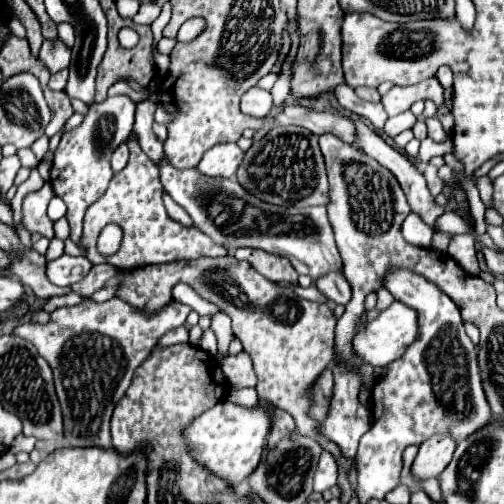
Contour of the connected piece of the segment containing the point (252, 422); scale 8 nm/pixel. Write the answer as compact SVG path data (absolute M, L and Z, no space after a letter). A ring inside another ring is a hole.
M222 400L204 416L198 416L188 428L186 428L186 442L190 446L192 456L204 464L210 472L216 472L216 476L228 480L232 486L248 478L254 468L258 466L266 438L272 428L272 402L268 400L258 400L254 408L246 408L228 400Z

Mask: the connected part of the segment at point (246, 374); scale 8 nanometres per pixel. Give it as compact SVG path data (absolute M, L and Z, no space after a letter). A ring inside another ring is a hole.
M240 352L236 356L226 356L220 362L220 368L228 376L228 382L232 388L244 388L244 386L256 384L256 372L246 352Z

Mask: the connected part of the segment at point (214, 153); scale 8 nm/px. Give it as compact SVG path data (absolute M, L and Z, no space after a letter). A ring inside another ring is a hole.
M228 142L210 148L196 168L204 172L204 176L232 178L240 168L242 160L244 160L244 150L236 142Z

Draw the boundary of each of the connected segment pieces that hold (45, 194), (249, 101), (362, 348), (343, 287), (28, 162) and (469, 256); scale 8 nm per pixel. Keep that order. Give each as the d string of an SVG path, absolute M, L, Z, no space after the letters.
M46 182L40 190L28 194L22 202L22 220L20 226L24 226L30 232L40 232L46 238L54 238L52 220L46 214L46 206L52 200L54 192L52 186Z
M250 88L244 96L242 96L242 104L240 104L244 114L250 116L268 116L272 112L272 94L270 90L264 88Z
M394 302L376 320L368 322L366 330L354 336L356 354L370 366L386 366L398 360L418 336L418 312L402 302Z
M328 272L316 280L316 288L334 304L346 306L352 298L352 288L342 272Z
M22 148L17 151L21 165L27 168L37 167L39 161L30 148Z
M454 234L448 246L448 254L468 272L478 274L478 260L476 260L476 238L472 234Z

